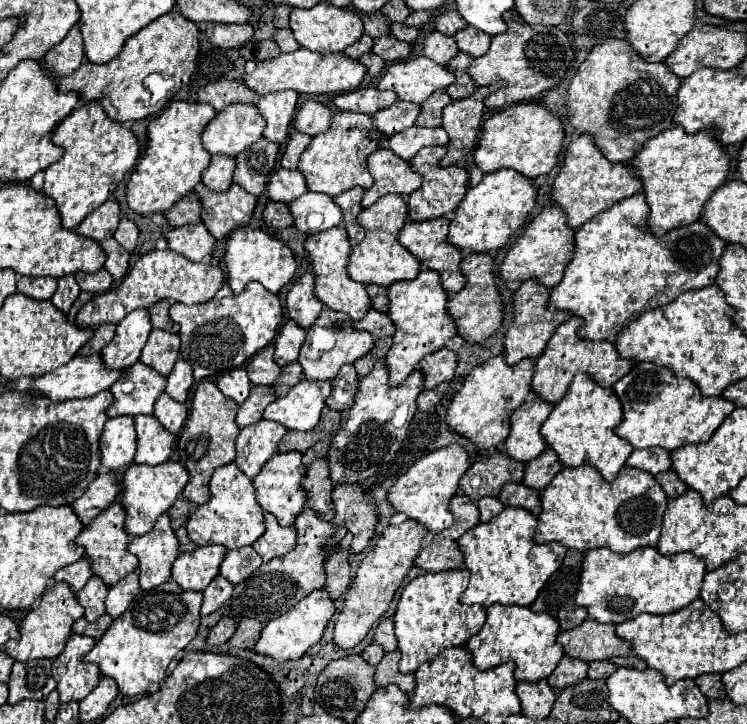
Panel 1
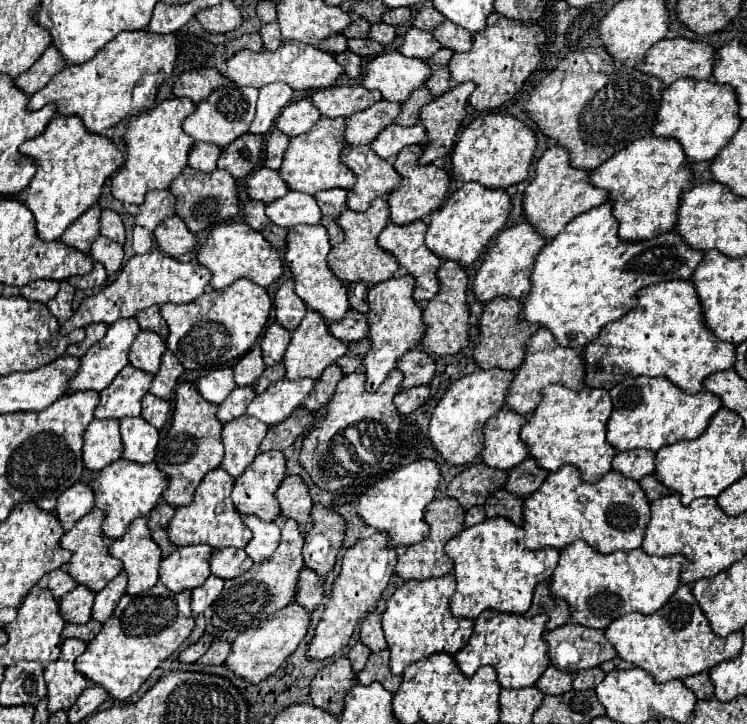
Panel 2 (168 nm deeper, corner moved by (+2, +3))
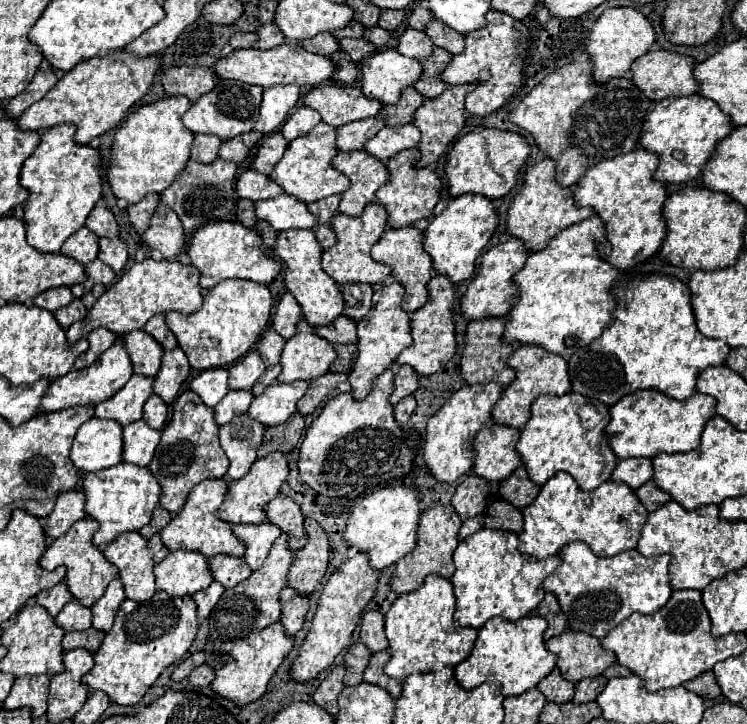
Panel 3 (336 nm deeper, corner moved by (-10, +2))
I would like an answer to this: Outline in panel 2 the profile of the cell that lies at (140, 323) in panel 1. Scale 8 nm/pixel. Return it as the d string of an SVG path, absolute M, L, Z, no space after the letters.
M134 317L132 319L120 319L120 321L112 323L108 327L108 333L92 349L88 349L88 353L80 359L80 369L74 373L72 383L68 383L66 393L88 391L88 389L100 393L102 389L106 389L114 381L114 377L128 365L128 351L130 351L130 345L138 333L140 333L140 327L138 327Z

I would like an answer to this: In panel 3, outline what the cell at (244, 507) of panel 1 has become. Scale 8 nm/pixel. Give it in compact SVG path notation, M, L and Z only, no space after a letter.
M208 478L200 484L196 484L196 488L192 488L192 494L188 496L184 508L178 514L174 514L174 518L168 526L162 528L160 536L162 536L164 544L170 550L178 550L178 548L200 550L208 558L212 558L216 554L242 556L246 546L234 536L232 524L218 518L218 508L220 508L220 502L224 502L226 494L228 494L228 482L224 478Z

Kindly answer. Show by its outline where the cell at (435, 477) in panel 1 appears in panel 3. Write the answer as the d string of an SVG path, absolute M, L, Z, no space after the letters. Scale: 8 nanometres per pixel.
M384 486L354 506L344 530L344 538L350 546L358 546L360 552L370 554L370 564L376 570L384 570L410 554L418 544L418 526L422 516L422 498L416 486Z

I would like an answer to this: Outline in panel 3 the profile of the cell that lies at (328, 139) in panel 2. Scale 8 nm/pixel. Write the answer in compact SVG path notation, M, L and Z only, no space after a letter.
M320 122L308 134L290 142L288 150L284 152L284 158L276 164L276 170L270 174L270 178L280 184L286 194L292 194L308 204L332 194L340 194L350 188L350 178L346 178L346 174L334 168L332 160L336 154L336 128L326 122Z

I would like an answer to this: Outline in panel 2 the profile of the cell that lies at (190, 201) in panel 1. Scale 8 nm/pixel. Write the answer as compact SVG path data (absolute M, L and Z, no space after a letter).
M148 191L134 217L136 225L154 231L166 217L174 215L174 195L170 191Z

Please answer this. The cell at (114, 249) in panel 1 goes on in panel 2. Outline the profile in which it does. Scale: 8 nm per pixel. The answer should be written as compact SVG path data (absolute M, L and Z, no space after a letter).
M98 237L90 247L90 257L94 261L100 261L108 275L114 275L120 271L124 251L116 241L110 241L108 237Z

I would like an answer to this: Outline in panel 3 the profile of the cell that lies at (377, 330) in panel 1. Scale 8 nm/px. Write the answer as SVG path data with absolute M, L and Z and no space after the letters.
M340 316L336 322L316 328L316 334L322 338L328 338L332 344L356 344L358 332L356 332L356 320L350 316Z

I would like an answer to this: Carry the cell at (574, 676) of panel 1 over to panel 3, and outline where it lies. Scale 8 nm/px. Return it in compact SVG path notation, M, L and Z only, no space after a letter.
M554 668L540 684L538 684L538 690L546 696L548 702L556 702L556 704L562 704L562 702L568 702L572 700L574 696L574 682L562 678L560 670Z

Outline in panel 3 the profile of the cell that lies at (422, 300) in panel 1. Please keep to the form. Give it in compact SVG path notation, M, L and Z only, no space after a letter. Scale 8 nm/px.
M392 282L382 286L372 296L372 310L358 322L358 358L350 372L350 388L356 400L364 400L370 390L372 382L400 356L400 352L412 344L412 320L410 314L402 308L404 286L400 282Z

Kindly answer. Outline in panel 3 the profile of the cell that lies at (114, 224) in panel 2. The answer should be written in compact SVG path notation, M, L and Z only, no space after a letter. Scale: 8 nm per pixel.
M94 206L94 210L90 212L90 216L86 218L86 226L96 232L98 236L108 236L108 238L116 238L120 234L120 228L116 224L116 218L112 214L112 210L108 210L106 206Z

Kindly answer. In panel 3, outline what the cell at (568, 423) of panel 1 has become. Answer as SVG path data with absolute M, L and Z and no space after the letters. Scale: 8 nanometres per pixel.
M576 392L538 396L532 404L532 416L520 434L516 450L520 452L532 482L542 486L556 472L568 472L582 490L594 490L602 482L610 480L618 462L616 454L610 450L610 438L606 436L608 424L610 408L598 400L584 398Z

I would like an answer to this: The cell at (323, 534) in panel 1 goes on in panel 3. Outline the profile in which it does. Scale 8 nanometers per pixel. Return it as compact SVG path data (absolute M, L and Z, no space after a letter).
M280 534L278 542L274 542L268 558L264 560L264 566L256 572L252 572L250 578L236 584L234 588L226 590L220 596L220 602L208 616L210 622L210 638L212 640L232 640L232 638L246 638L250 632L260 632L262 628L274 624L282 616L282 604L280 604L280 592L288 582L288 572L294 562L294 550L288 546L290 536Z

